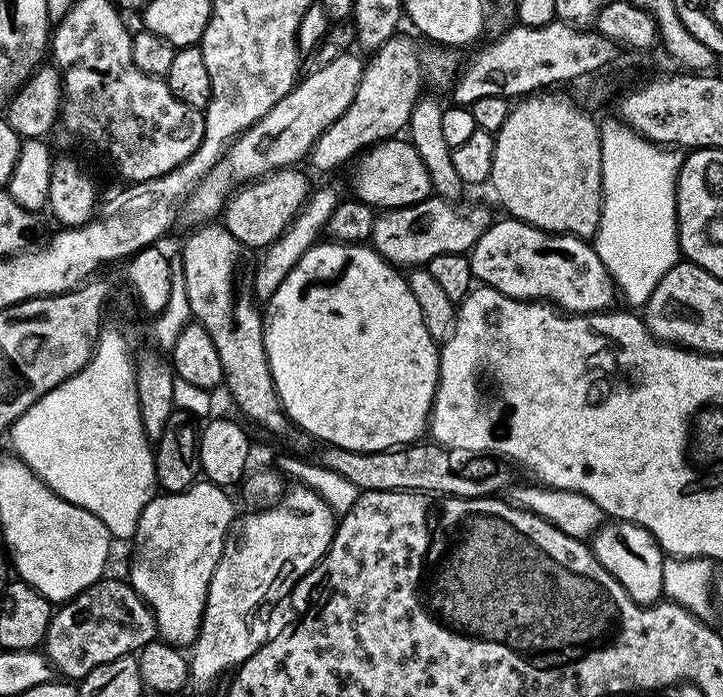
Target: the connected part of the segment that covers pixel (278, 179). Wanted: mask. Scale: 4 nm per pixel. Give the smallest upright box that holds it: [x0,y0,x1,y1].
[222,167,310,250]

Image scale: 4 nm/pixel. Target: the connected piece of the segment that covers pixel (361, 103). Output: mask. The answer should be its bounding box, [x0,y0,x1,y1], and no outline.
[310,34,457,172]

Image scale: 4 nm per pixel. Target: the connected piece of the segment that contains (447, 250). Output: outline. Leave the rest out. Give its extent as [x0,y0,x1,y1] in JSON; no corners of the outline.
[371,194,490,270]

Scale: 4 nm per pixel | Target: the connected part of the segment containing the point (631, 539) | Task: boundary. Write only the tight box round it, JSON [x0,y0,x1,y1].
[590,519,666,606]

